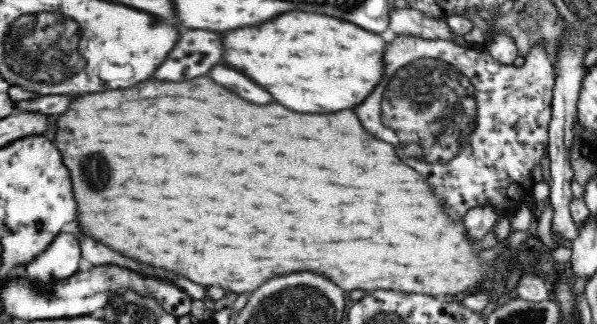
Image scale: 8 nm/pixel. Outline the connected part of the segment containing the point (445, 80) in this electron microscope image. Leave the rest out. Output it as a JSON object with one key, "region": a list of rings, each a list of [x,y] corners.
{"region":[[[396,35],[384,52],[384,76],[380,84],[354,112],[374,138],[394,146],[398,136],[404,152],[402,158],[408,158],[404,164],[424,176],[450,218],[460,220],[470,210],[487,205],[494,207],[499,215],[508,215],[522,208],[526,198],[533,196],[531,172],[549,151],[548,126],[556,80],[553,58],[546,52],[545,42],[540,40],[524,59],[521,67],[501,66],[495,64],[488,52],[462,47],[452,41]]]}

